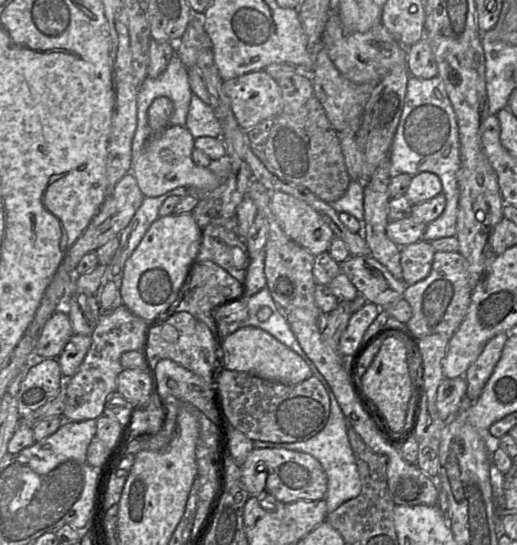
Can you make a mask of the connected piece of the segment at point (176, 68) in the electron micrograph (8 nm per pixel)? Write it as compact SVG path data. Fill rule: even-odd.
M176 53L173 55L166 70L161 75L159 75L157 78L151 78L147 76L138 87L137 129L132 141L133 164L141 153L144 143L150 136L153 136L155 134L148 125L147 112L154 99L160 96L168 97L173 102L174 111L169 126L185 126L189 104L193 93L189 84L188 69L183 65Z

